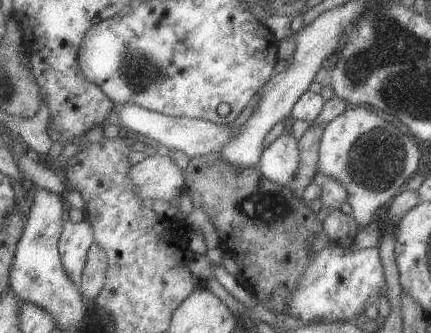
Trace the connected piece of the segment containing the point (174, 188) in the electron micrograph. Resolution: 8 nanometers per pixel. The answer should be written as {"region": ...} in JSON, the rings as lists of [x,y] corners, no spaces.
{"region":[[[162,150],[134,164],[130,173],[135,189],[148,201],[162,199],[168,202],[187,189],[184,170]]]}

